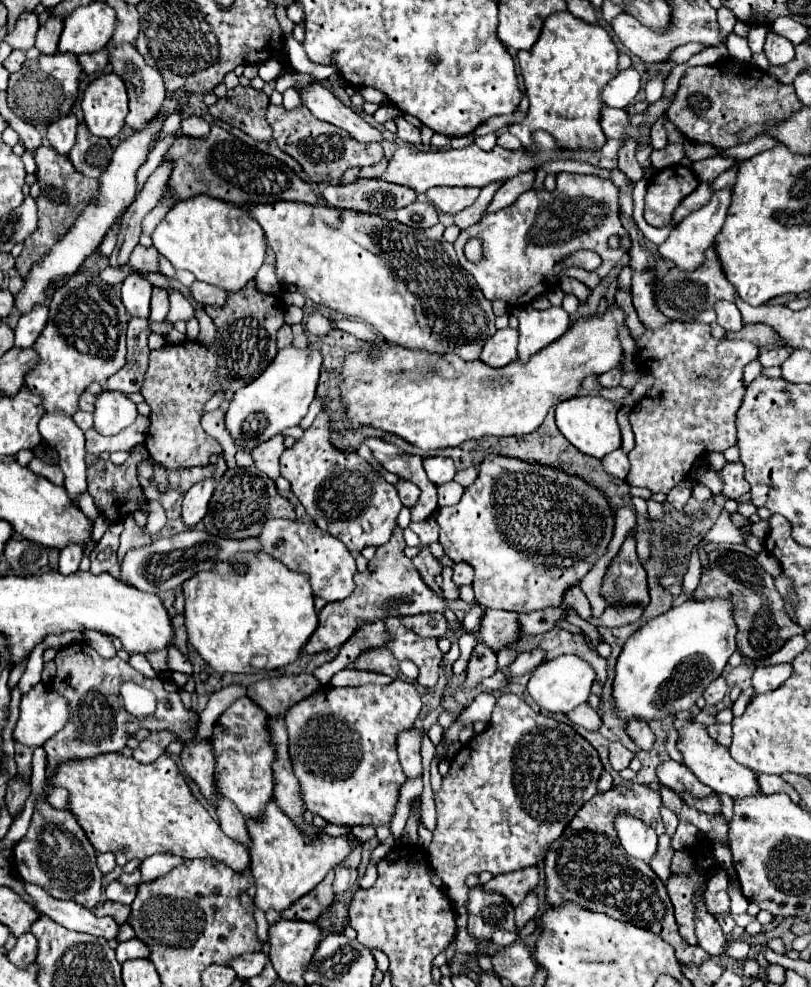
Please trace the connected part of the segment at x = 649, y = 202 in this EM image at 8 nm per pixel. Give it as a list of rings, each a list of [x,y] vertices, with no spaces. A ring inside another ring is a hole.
[[[670,166],[658,170],[648,182],[644,220],[652,226],[668,226],[674,208],[698,186],[698,176],[686,166]]]

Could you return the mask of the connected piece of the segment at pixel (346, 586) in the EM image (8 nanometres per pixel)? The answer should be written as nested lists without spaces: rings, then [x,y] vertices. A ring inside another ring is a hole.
[[[268,520],[260,532],[262,548],[272,558],[280,560],[288,570],[308,574],[314,596],[326,602],[344,600],[354,590],[352,576],[356,574],[356,562],[344,542],[322,532],[312,520],[292,522],[292,520]]]

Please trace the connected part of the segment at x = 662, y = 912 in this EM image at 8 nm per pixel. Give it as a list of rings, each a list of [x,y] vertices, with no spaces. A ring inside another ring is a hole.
[[[628,782],[628,786],[614,786],[608,792],[598,792],[594,800],[588,800],[584,804],[582,812],[574,816],[574,820],[566,826],[566,832],[562,832],[558,840],[554,840],[550,852],[546,854],[546,904],[572,900],[582,908],[606,912],[616,920],[626,920],[640,928],[652,930],[676,950],[676,956],[682,964],[698,966],[710,958],[708,952],[700,946],[688,946],[682,940],[664,884],[648,864],[630,858],[630,854],[618,840],[618,834],[614,830],[616,816],[622,810],[630,810],[630,806],[634,806],[634,816],[637,819],[653,828],[658,836],[664,834],[665,828],[660,818],[660,794],[648,784]]]

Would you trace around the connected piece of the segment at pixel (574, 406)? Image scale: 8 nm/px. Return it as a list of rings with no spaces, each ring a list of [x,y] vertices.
[[[576,396],[556,406],[556,424],[558,430],[566,436],[566,440],[580,448],[580,452],[594,458],[604,458],[620,446],[620,428],[616,422],[616,414],[618,408],[602,396]]]

